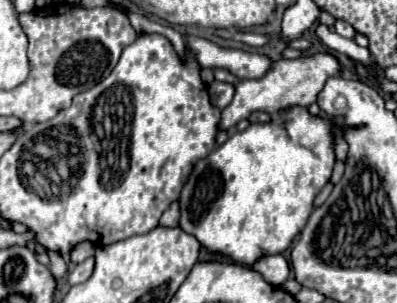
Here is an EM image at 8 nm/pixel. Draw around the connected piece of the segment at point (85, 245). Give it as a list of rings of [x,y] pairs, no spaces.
[[[88,241],[78,243],[78,245],[72,249],[72,263],[82,263],[84,259],[92,257],[94,251],[96,251],[96,247],[94,247],[92,243],[88,243]]]

